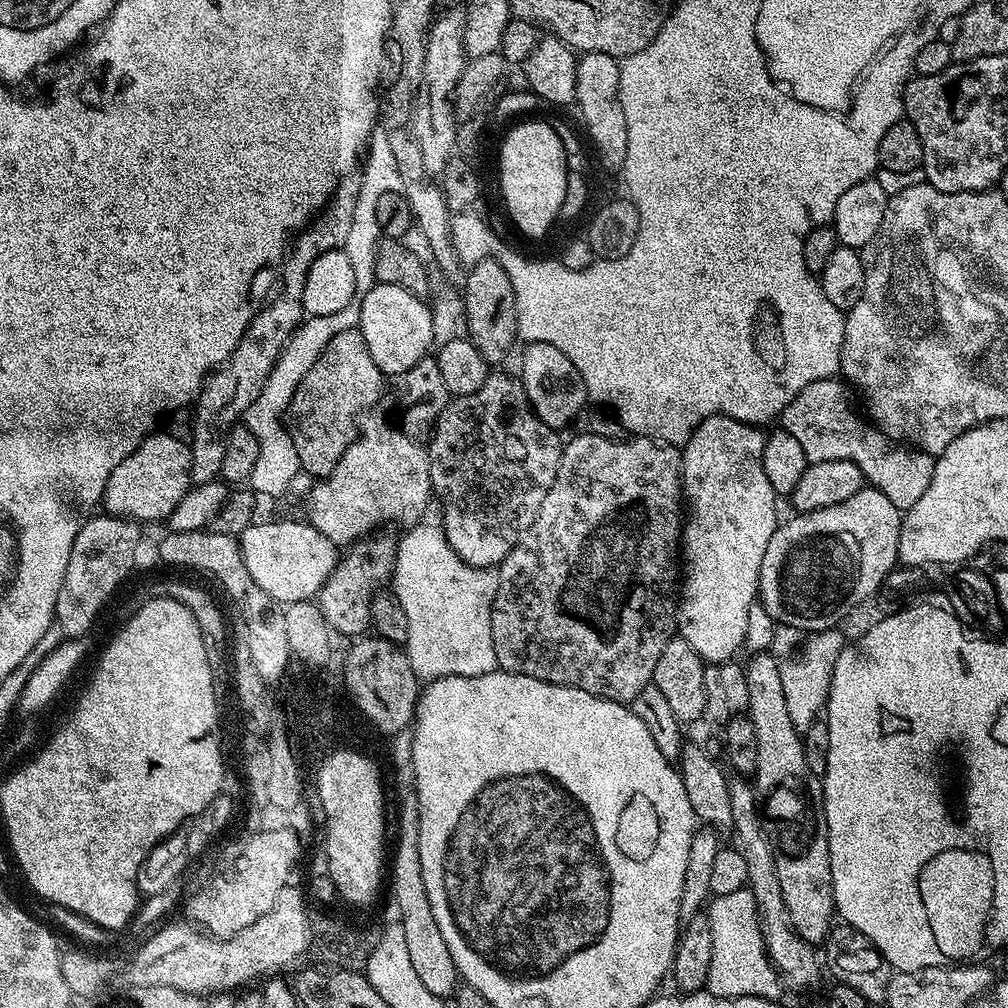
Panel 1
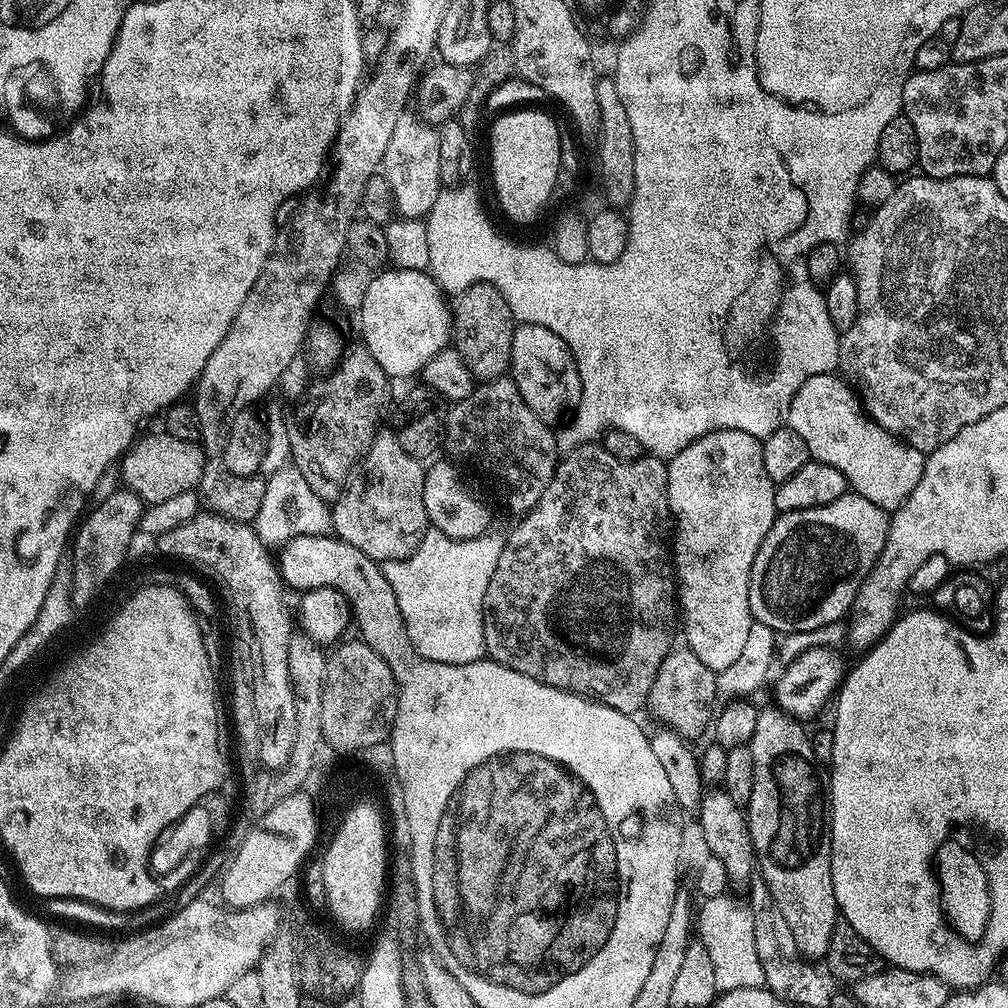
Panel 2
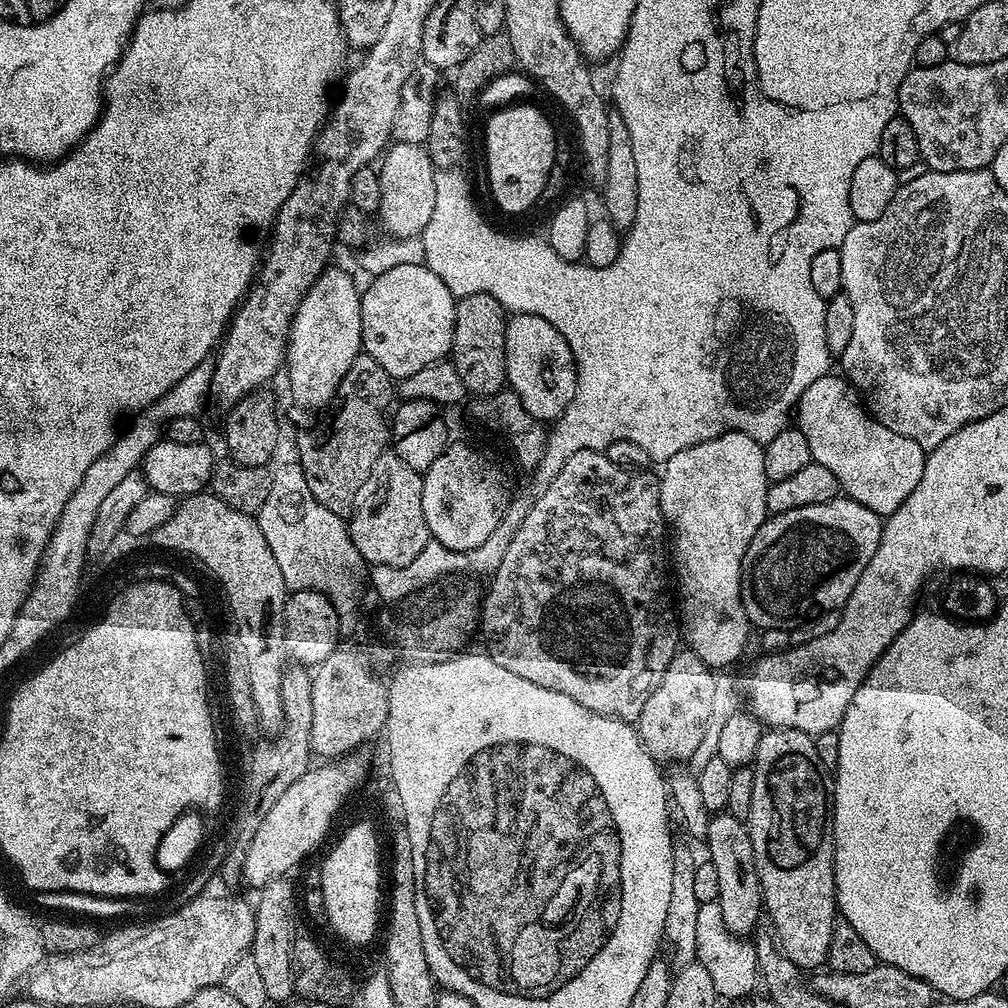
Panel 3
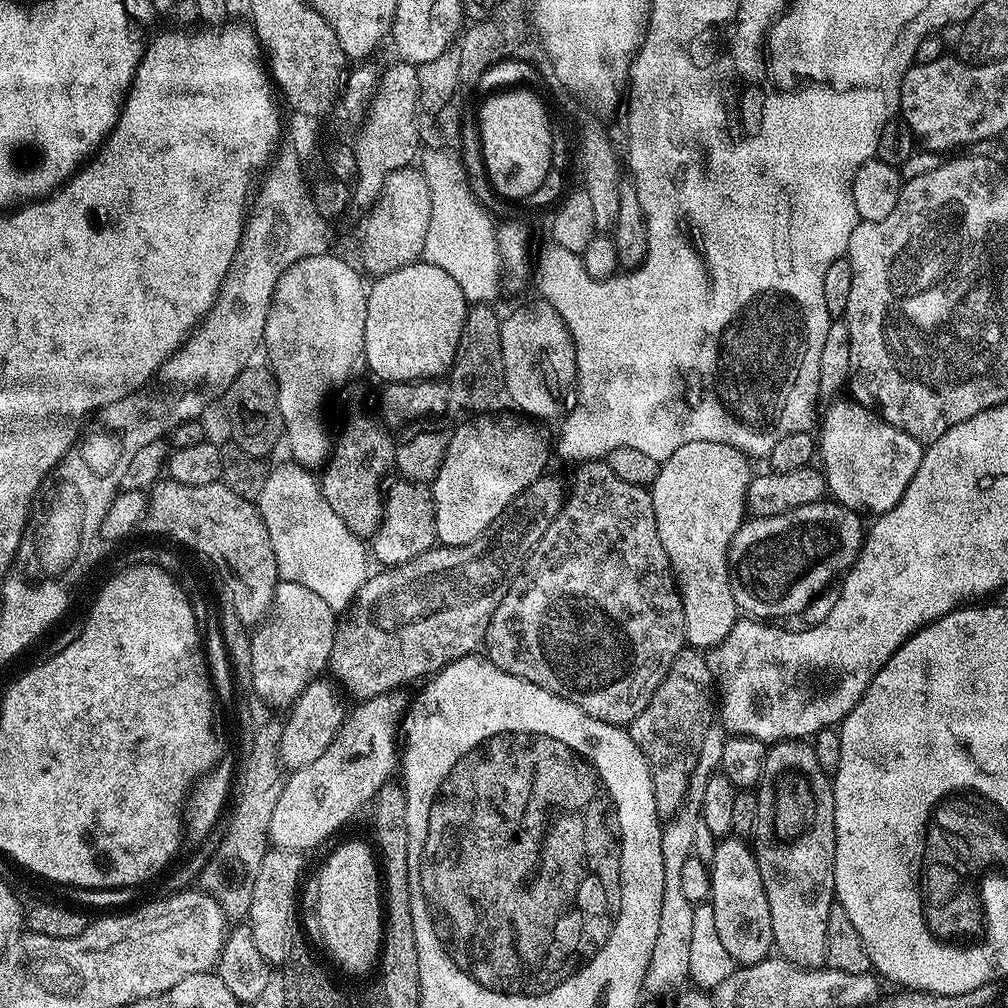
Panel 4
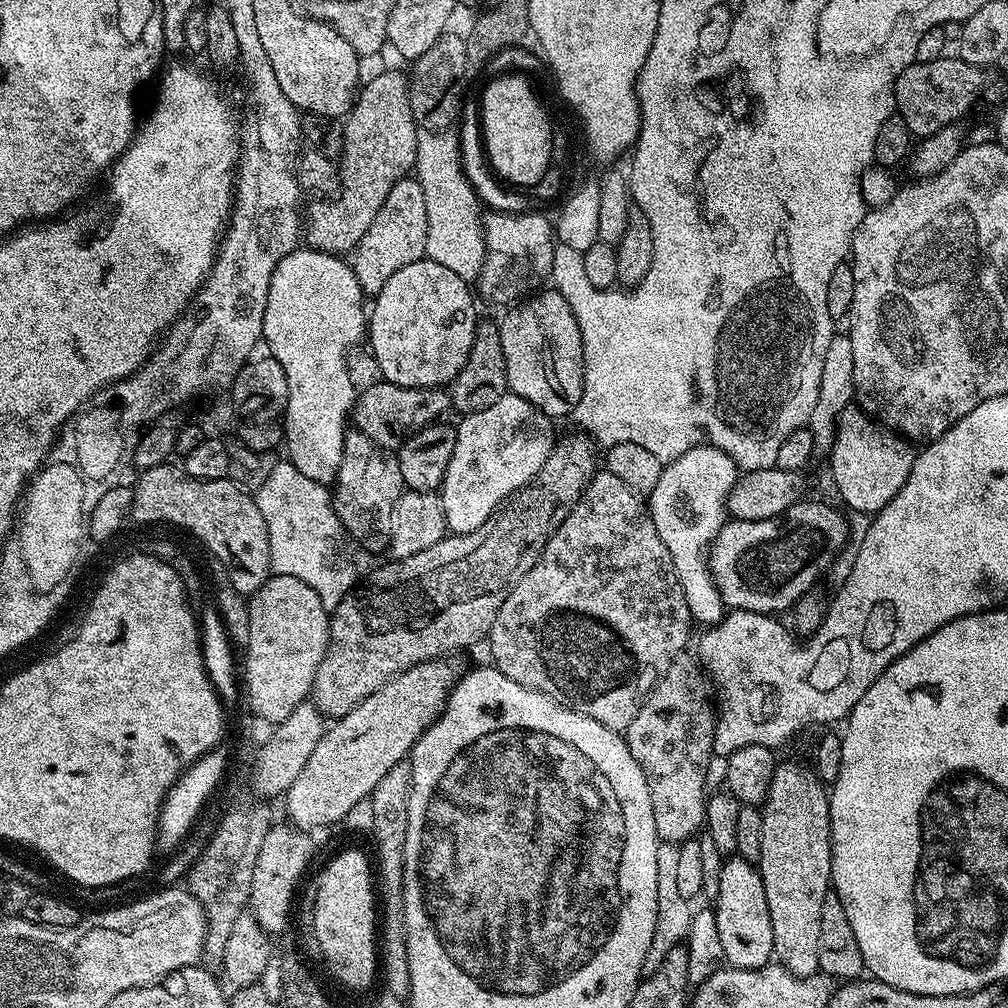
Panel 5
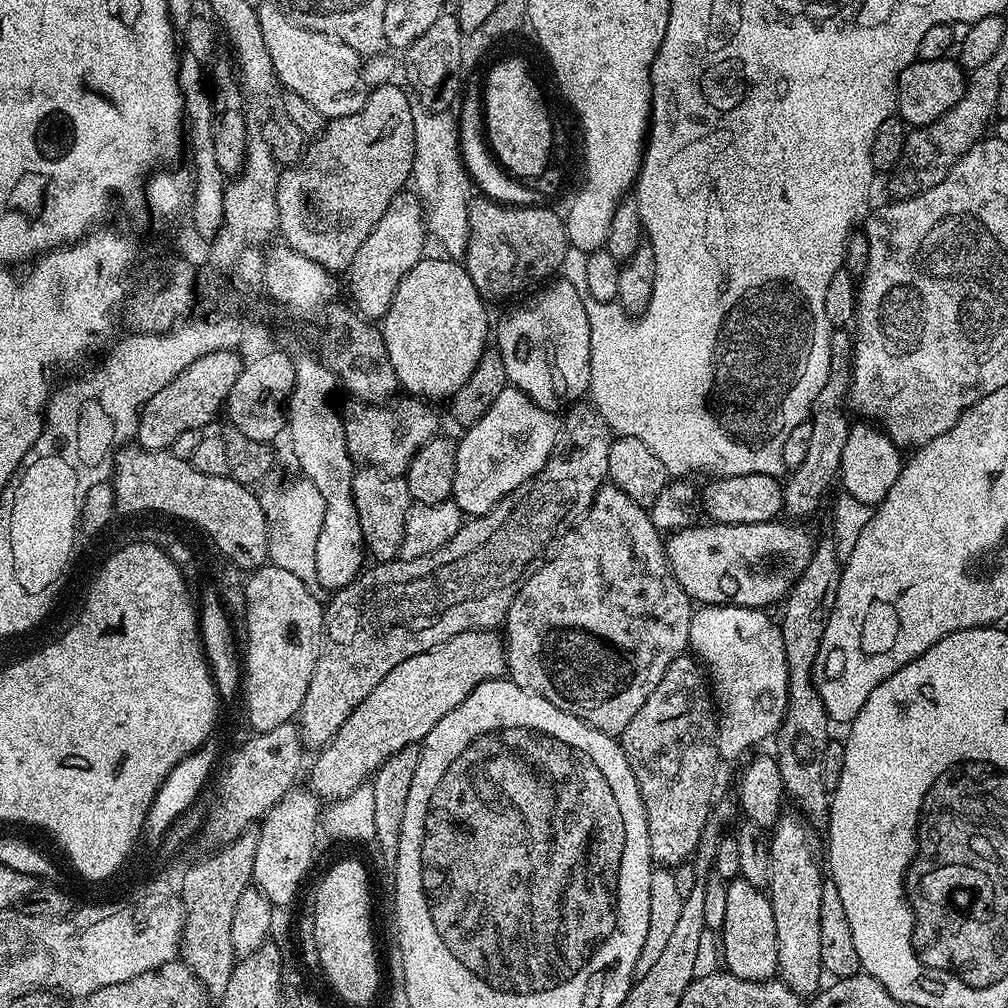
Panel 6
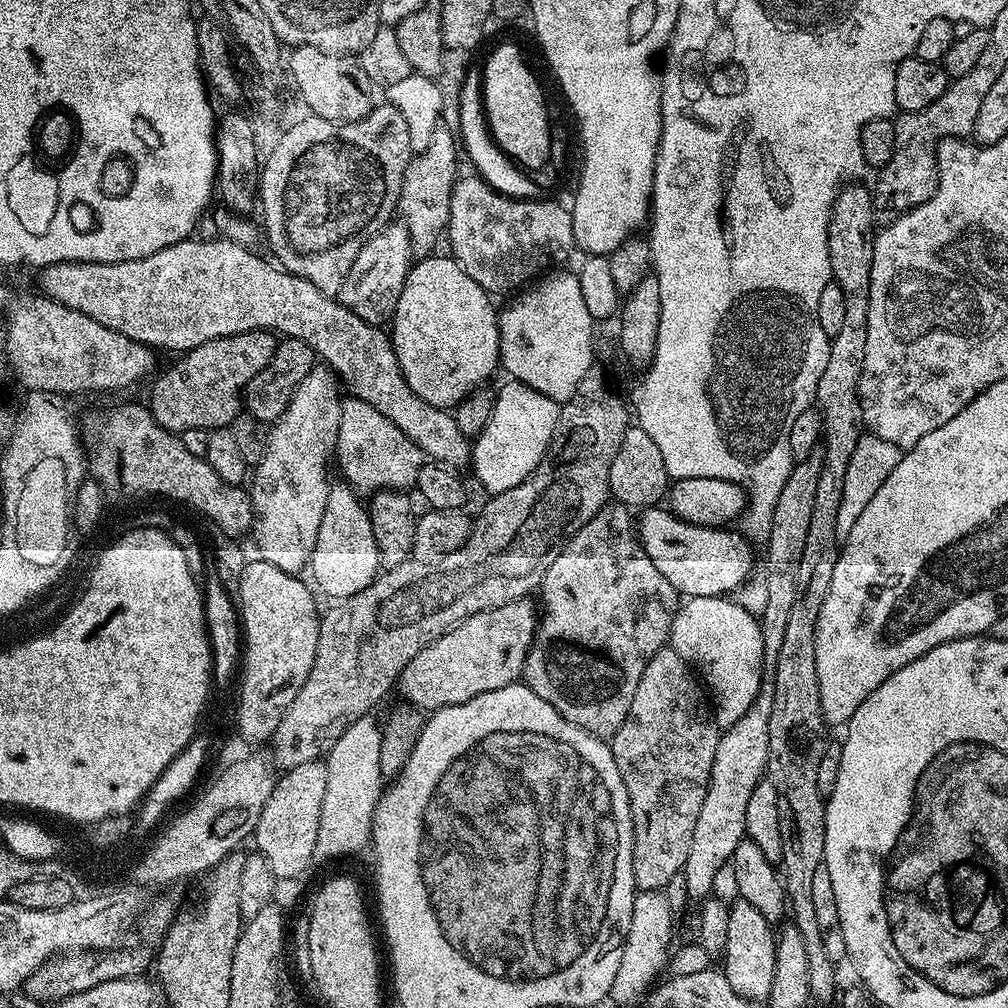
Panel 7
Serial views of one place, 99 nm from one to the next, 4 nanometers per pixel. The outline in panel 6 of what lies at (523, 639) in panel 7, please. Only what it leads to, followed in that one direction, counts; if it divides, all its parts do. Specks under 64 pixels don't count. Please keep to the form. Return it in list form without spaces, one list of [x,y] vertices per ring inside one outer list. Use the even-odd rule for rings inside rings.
[[[477,630],[475,632],[463,632],[454,634],[446,642],[426,650],[422,654],[414,654],[414,658],[406,658],[406,662],[398,662],[362,702],[358,702],[356,709],[342,722],[338,734],[330,743],[315,753],[316,761],[312,764],[312,784],[310,788],[321,801],[331,802],[340,800],[346,794],[354,791],[358,785],[365,783],[384,764],[390,754],[396,754],[402,746],[420,744],[462,702],[466,702],[468,695],[475,690],[479,684],[487,680],[503,677],[506,672],[506,661],[504,659],[504,638],[496,630]]]

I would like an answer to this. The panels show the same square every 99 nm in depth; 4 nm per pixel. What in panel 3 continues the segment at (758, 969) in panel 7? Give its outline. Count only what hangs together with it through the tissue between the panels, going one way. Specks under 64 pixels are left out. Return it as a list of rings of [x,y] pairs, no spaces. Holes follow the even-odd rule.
[[[716,814],[708,822],[706,841],[707,859],[711,860],[718,873],[718,898],[716,903],[722,910],[722,922],[735,936],[748,938],[756,931],[762,919],[762,901],[760,898],[760,879],[754,862],[754,846],[745,821],[727,814]]]

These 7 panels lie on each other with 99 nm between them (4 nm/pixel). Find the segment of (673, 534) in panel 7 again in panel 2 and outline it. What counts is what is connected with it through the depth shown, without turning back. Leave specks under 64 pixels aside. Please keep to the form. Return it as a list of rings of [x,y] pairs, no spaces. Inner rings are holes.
[[[855,494],[838,498],[838,502],[830,502],[826,506],[807,508],[806,510],[798,510],[797,512],[779,513],[772,524],[772,528],[766,534],[766,538],[754,558],[754,566],[750,570],[750,610],[752,611],[753,621],[757,624],[770,626],[778,634],[797,634],[816,631],[820,627],[825,627],[830,623],[841,623],[851,613],[852,603],[862,586],[862,582],[870,574],[873,566],[878,562],[882,550],[886,546],[889,519],[889,513],[887,511],[884,513],[874,501],[867,500],[864,496],[855,496]]]

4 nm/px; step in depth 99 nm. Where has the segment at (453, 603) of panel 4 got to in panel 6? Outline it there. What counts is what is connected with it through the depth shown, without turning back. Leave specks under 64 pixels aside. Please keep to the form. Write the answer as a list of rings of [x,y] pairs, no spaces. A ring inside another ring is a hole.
[[[592,414],[589,420],[578,421],[568,433],[565,431],[559,437],[558,443],[552,451],[552,455],[545,465],[542,466],[540,472],[534,474],[533,477],[518,486],[513,492],[502,497],[488,513],[473,515],[471,519],[461,524],[458,534],[454,534],[454,538],[450,538],[450,542],[446,542],[446,546],[442,546],[430,554],[419,556],[413,560],[401,560],[397,558],[387,562],[373,563],[371,565],[373,567],[372,569],[369,567],[363,575],[350,581],[346,587],[335,589],[331,593],[332,601],[327,601],[324,609],[324,639],[320,645],[320,657],[316,663],[314,674],[310,678],[310,686],[306,686],[306,698],[302,698],[302,706],[298,713],[301,745],[305,749],[312,748],[311,750],[319,750],[325,744],[330,743],[334,738],[334,734],[338,734],[342,722],[346,722],[346,718],[350,718],[350,714],[356,709],[358,702],[362,702],[362,698],[366,698],[366,694],[370,694],[370,690],[374,690],[374,686],[378,686],[378,682],[382,682],[382,678],[386,678],[386,674],[390,674],[390,670],[394,670],[394,666],[398,666],[398,662],[406,662],[406,658],[414,658],[414,654],[422,654],[426,650],[430,650],[434,646],[438,646],[442,642],[454,638],[454,634],[475,632],[477,630],[499,629],[503,625],[506,614],[510,610],[510,602],[514,602],[514,598],[518,594],[520,587],[536,573],[537,568],[544,563],[549,553],[553,551],[554,545],[559,541],[560,537],[568,529],[573,528],[577,520],[583,518],[588,507],[594,502],[598,490],[609,479],[607,459],[610,458],[612,441],[613,437],[610,435],[609,429],[606,427],[604,421],[600,419],[599,415]]]

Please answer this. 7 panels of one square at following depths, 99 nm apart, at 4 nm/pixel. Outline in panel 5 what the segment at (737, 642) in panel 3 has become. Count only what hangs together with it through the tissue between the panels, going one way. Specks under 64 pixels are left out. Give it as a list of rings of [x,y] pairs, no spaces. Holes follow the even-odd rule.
[[[700,445],[691,448],[678,459],[669,461],[662,469],[658,484],[648,494],[649,512],[654,518],[654,530],[658,530],[658,538],[662,538],[662,542],[666,542],[666,550],[670,550],[670,558],[674,562],[676,577],[682,586],[686,606],[693,621],[697,625],[704,624],[700,626],[711,625],[726,615],[724,599],[720,597],[718,586],[714,582],[711,570],[708,569],[708,549],[726,522],[729,492],[737,479],[737,466],[724,451],[712,445]]]

